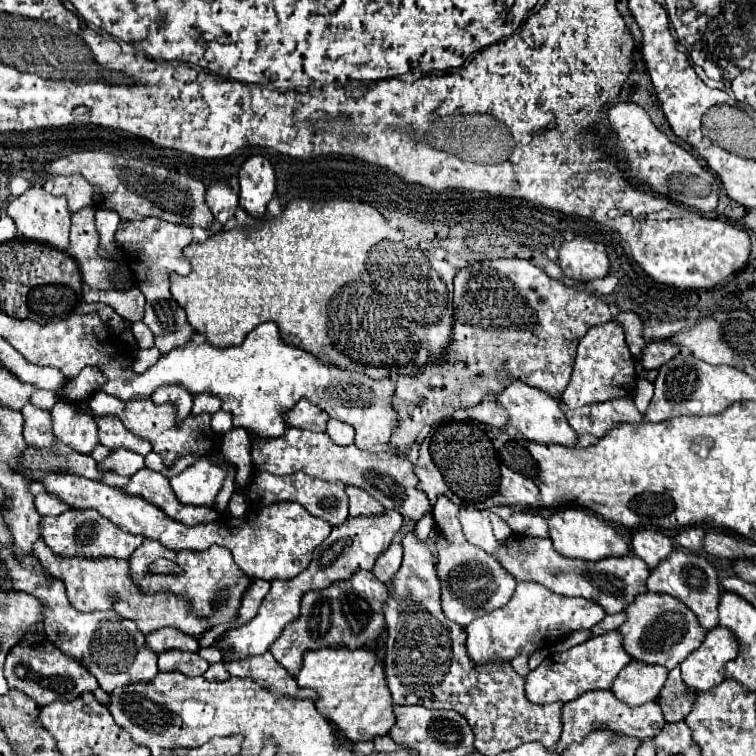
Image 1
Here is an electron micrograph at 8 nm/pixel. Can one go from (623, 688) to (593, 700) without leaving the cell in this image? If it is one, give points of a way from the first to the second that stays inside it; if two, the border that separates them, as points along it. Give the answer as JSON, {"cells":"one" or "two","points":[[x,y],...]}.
{"cells":"two","points":[[611,690],[622,703],[626,703],[630,707],[640,707],[640,705],[658,700]]}

